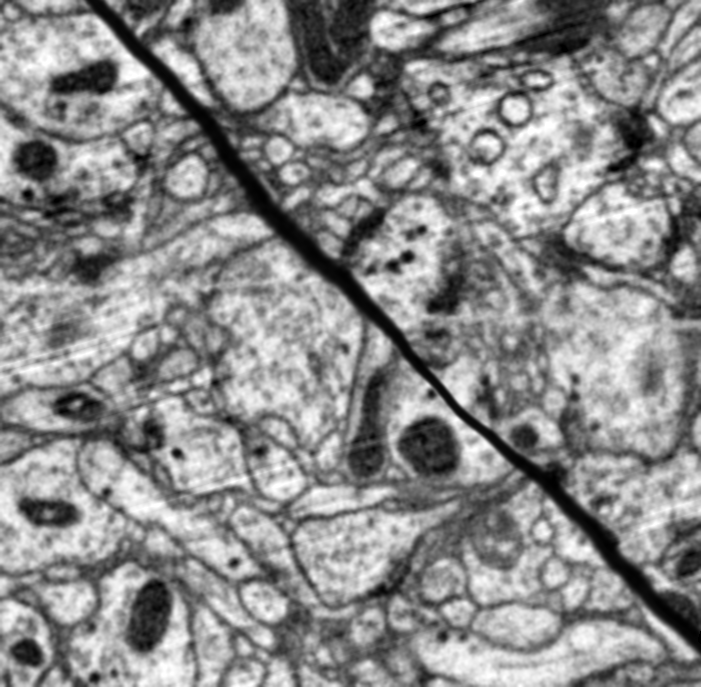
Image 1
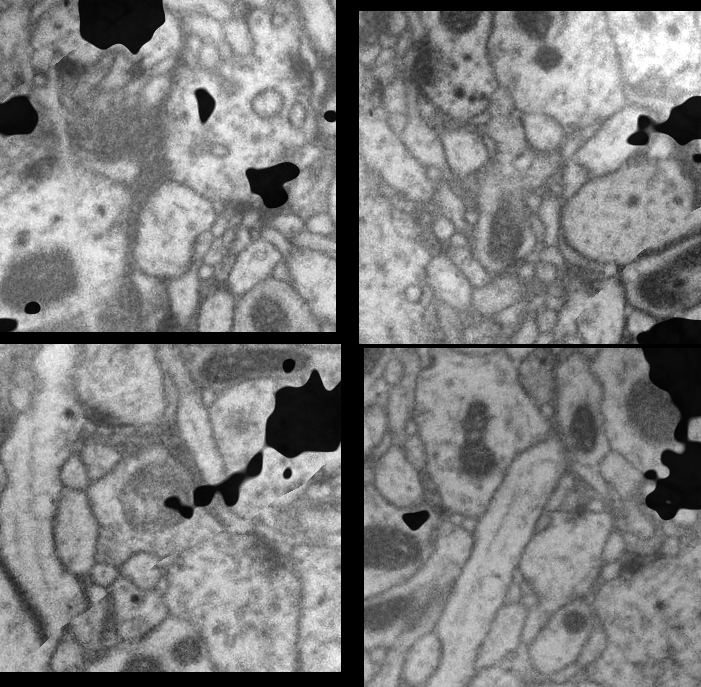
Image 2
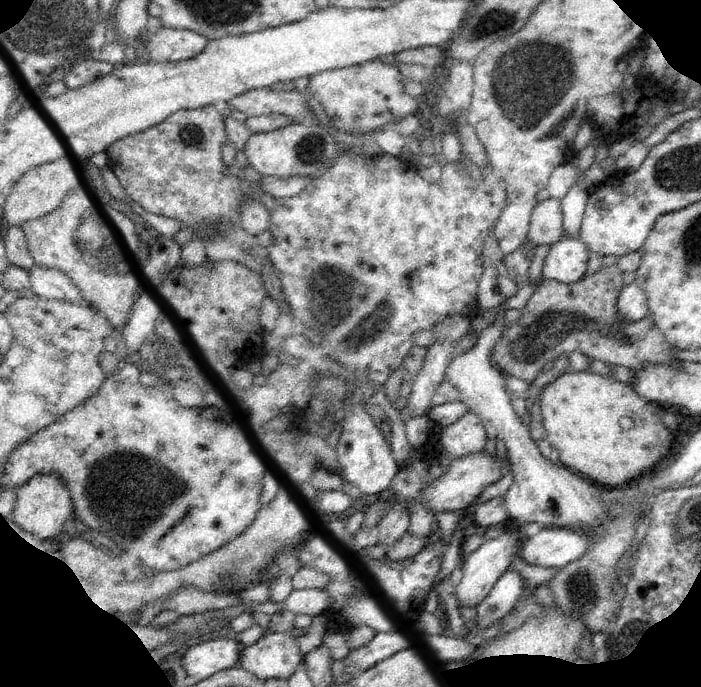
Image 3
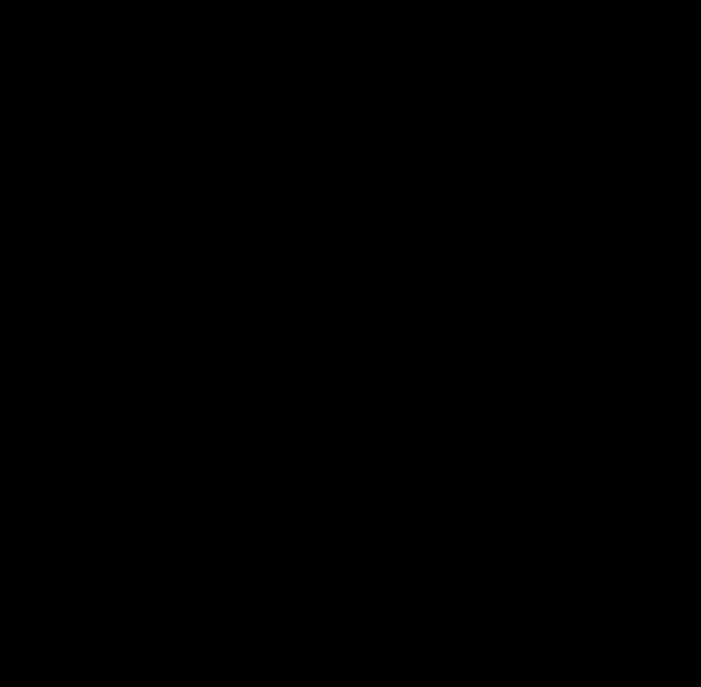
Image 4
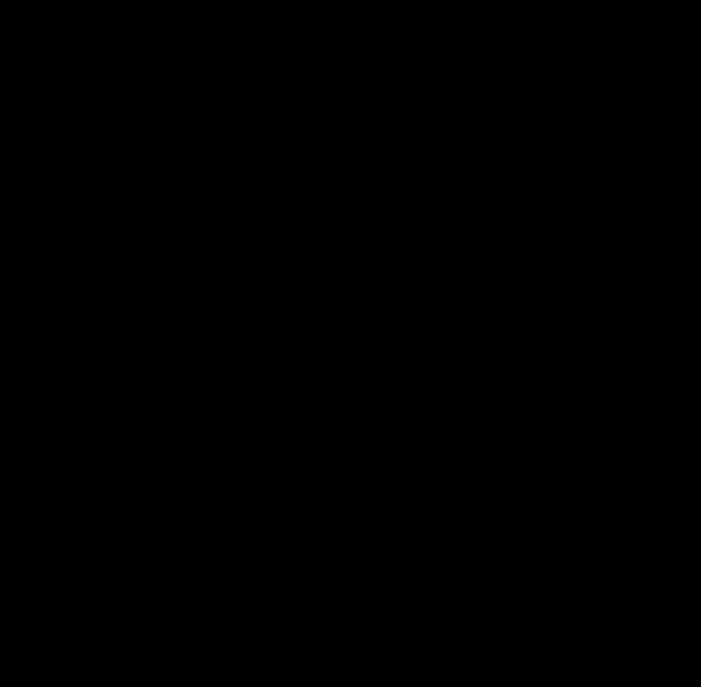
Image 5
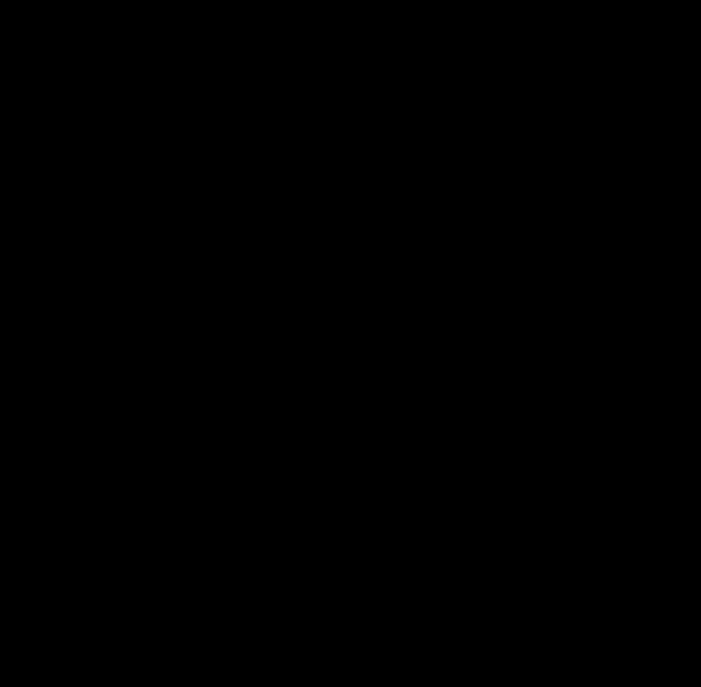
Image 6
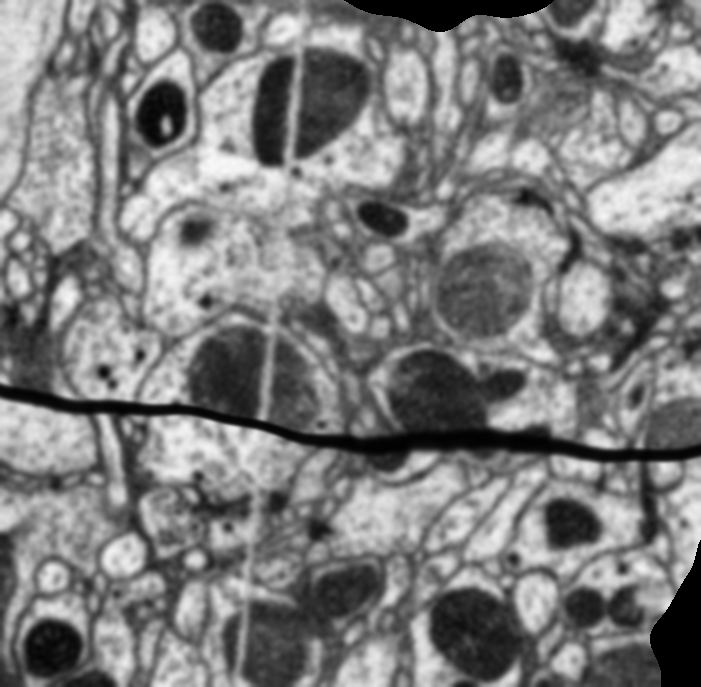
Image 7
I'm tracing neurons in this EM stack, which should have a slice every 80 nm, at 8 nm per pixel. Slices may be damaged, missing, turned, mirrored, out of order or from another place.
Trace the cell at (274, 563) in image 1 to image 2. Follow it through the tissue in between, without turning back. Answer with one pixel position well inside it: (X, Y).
(503, 635)

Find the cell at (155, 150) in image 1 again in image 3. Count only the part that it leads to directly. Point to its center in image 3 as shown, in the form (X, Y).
(558, 318)

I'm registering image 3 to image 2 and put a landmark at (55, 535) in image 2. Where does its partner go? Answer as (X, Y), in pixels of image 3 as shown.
(16, 180)

